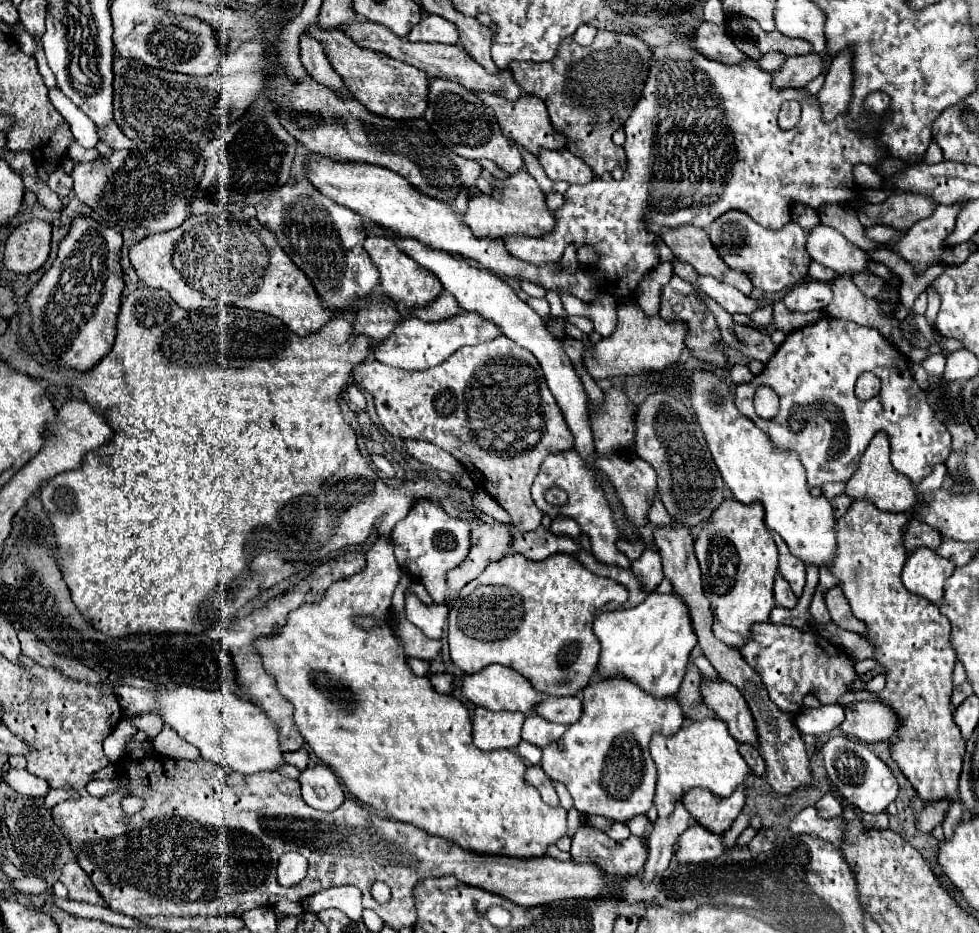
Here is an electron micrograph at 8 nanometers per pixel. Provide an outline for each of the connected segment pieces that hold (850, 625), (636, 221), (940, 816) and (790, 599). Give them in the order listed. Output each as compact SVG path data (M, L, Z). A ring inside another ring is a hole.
M838 585L824 593L824 601L826 601L826 607L828 607L828 613L830 613L832 621L838 627L854 631L854 633L864 633L866 631L864 623L854 619L852 611L850 611L850 605L846 603L846 597L844 597L844 593L842 593L842 589Z
M676 23L676 25L672 25L672 29L676 33L676 41L672 41L668 45L662 45L662 47L652 47L650 73L648 73L646 85L642 89L642 97L638 99L638 105L634 107L630 117L624 121L624 133L626 133L626 145L624 145L626 169L624 169L624 177L620 181L592 181L588 185L570 185L566 189L566 193L564 193L564 205L560 209L552 211L554 219L556 219L556 225L554 225L554 229L550 233L540 235L540 237L528 237L528 235L506 235L506 237L502 237L502 241L506 245L506 251L512 257L522 259L522 261L532 263L532 265L546 265L546 263L558 263L562 259L562 255L564 255L566 245L574 245L576 249L580 249L584 245L592 245L596 255L598 255L598 261L588 267L590 275L596 279L596 285L599 290L613 295L617 300L622 300L632 297L636 287L638 287L638 283L642 281L642 277L648 275L652 269L656 269L656 265L660 263L660 255L656 253L656 235L648 231L646 223L664 225L664 227L672 227L672 229L674 227L682 227L682 225L694 225L694 227L700 227L700 229L708 229L710 223L714 221L714 217L718 217L718 215L722 215L722 213L726 213L730 209L740 209L740 211L748 213L762 227L780 229L782 225L786 225L790 221L790 205L792 203L804 203L804 205L810 205L812 209L818 209L824 203L848 205L848 203L854 203L858 199L856 187L852 185L852 167L858 165L858 163L874 167L886 153L882 149L878 149L878 143L872 137L860 137L858 133L850 131L846 127L846 113L838 115L838 119L834 119L832 123L824 123L822 121L822 111L820 111L820 105L818 105L816 97L806 93L806 89L782 89L782 91L776 91L776 89L772 89L772 75L762 71L756 65L756 61L744 59L744 61L740 61L736 65L726 65L726 63L708 59L702 53L698 53L694 49L694 45L692 45L692 37L696 33L696 25ZM786 99L796 99L800 103L800 107L802 107L802 119L790 131L782 131L778 127L778 111L780 111L780 105Z
M938 801L938 803L930 803L930 805L924 805L922 813L918 815L916 819L916 829L922 831L922 833L930 833L936 825L940 825L944 821L944 815L946 815L946 809L948 809L948 801Z
M776 575L776 581L774 581L774 599L776 599L776 605L786 607L786 609L792 609L798 603L798 597L792 593L788 581L782 579L782 575Z

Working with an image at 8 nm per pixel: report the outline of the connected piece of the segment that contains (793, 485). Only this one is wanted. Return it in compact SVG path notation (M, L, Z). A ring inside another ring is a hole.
M694 371L688 381L688 397L708 451L734 497L746 505L760 501L766 511L768 529L780 533L794 557L818 567L824 563L832 565L836 555L834 511L824 495L814 497L808 491L806 471L802 469L798 453L774 447L770 437L738 411L730 387L716 373Z

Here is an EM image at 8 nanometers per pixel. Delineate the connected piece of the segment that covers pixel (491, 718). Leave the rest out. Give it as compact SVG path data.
M478 707L472 719L474 745L482 751L514 749L522 741L520 731L524 719L524 713L490 713Z

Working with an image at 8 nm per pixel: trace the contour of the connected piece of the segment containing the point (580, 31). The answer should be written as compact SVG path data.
M580 25L574 33L574 39L580 45L590 45L594 41L594 37L596 37L596 27L592 27L592 25Z

